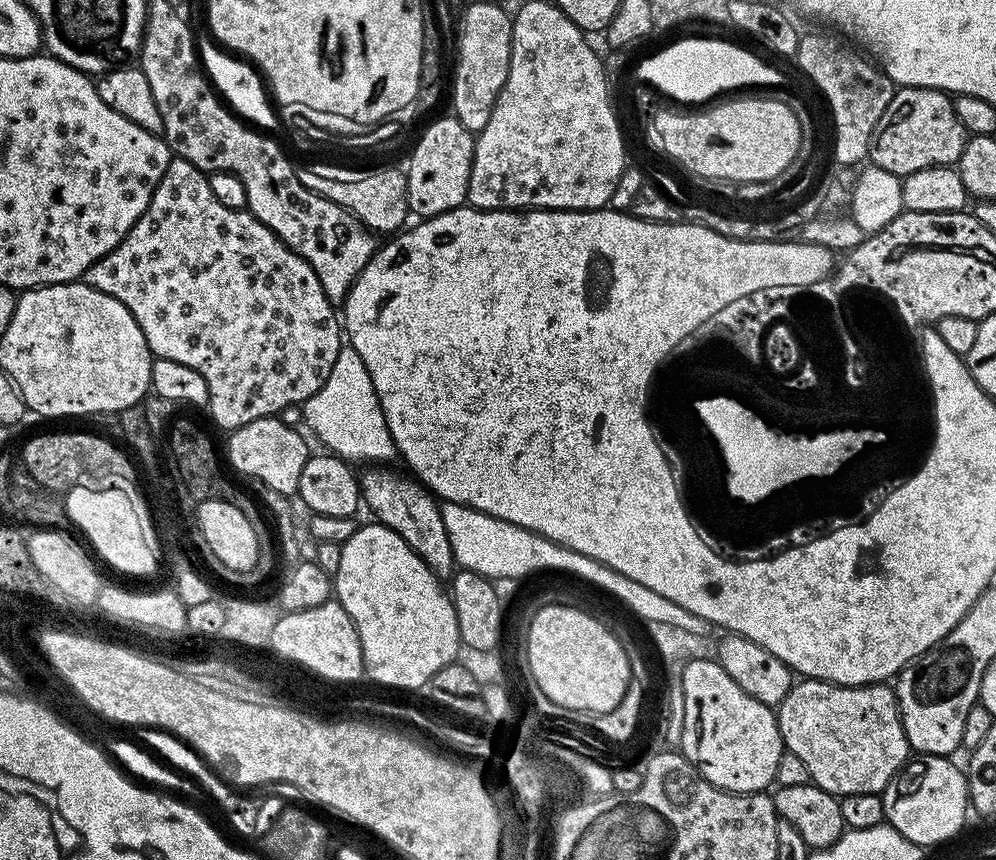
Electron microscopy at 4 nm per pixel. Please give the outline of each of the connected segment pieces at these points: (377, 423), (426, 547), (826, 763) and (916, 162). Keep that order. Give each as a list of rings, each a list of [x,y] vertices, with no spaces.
[[[351,346],[341,347],[338,358],[334,358],[334,366],[330,366],[330,378],[326,378],[322,390],[302,405],[302,420],[328,447],[325,449],[331,455],[349,462],[368,460],[364,462],[376,464],[391,461],[388,459],[397,455],[396,443],[386,426],[374,382],[370,382],[370,370],[366,370],[366,362],[358,358]]]
[[[368,466],[364,473],[359,473],[363,507],[369,508],[379,523],[394,530],[394,534],[398,534],[398,538],[402,538],[402,542],[406,542],[406,546],[410,546],[410,550],[414,550],[414,554],[426,562],[437,580],[451,581],[458,565],[450,546],[450,534],[446,534],[446,522],[442,522],[441,505],[437,497],[411,475],[403,471],[395,472],[388,467],[392,466]]]
[[[801,679],[793,683],[792,689],[786,694],[786,698],[778,706],[776,721],[780,727],[780,733],[784,739],[784,746],[787,751],[794,753],[801,762],[806,765],[808,779],[813,784],[817,784],[822,790],[826,790],[831,796],[837,798],[849,796],[850,794],[880,794],[883,793],[885,786],[896,777],[897,772],[908,763],[910,759],[910,749],[908,739],[904,733],[904,727],[900,721],[900,708],[896,704],[896,693],[887,683],[863,684],[860,688],[847,688],[845,684],[827,684],[825,680]]]
[[[901,87],[893,91],[890,106],[878,118],[878,126],[870,138],[870,164],[901,178],[918,170],[955,165],[970,136],[962,122],[958,122],[952,102],[953,97],[938,88]]]

